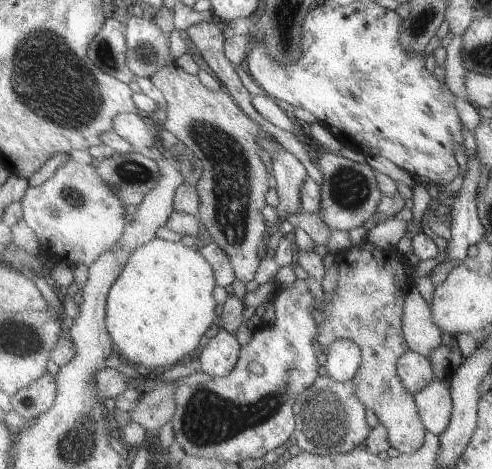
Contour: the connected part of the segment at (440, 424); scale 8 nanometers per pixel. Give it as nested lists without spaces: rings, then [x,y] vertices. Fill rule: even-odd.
[[[433,380],[425,390],[417,394],[417,404],[427,430],[437,436],[445,434],[455,416],[455,398],[451,384],[443,380]]]

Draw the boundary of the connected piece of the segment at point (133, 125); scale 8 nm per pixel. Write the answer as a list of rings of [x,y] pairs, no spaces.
[[[121,114],[115,120],[115,128],[119,136],[127,138],[135,148],[151,148],[157,146],[161,148],[161,140],[151,134],[149,124],[139,116],[139,114]]]

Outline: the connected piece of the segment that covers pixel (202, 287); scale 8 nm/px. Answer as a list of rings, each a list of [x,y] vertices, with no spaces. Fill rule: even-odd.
[[[155,238],[145,246],[137,248],[131,260],[127,262],[127,268],[121,272],[121,278],[111,288],[109,296],[107,326],[121,358],[155,370],[155,368],[169,368],[173,364],[177,366],[185,356],[195,352],[199,346],[205,346],[201,338],[211,336],[215,332],[213,322],[219,308],[219,304],[213,298],[215,286],[219,286],[215,278],[215,268],[211,266],[209,260],[203,258],[197,246],[187,248],[181,242]]]

